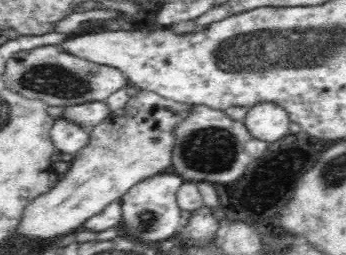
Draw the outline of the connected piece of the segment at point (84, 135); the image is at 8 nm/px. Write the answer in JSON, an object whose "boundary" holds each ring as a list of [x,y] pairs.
{"boundary":[[[56,118],[55,126],[50,132],[57,152],[77,155],[78,152],[87,146],[90,140],[90,132],[86,128],[76,126],[67,119]]]}

